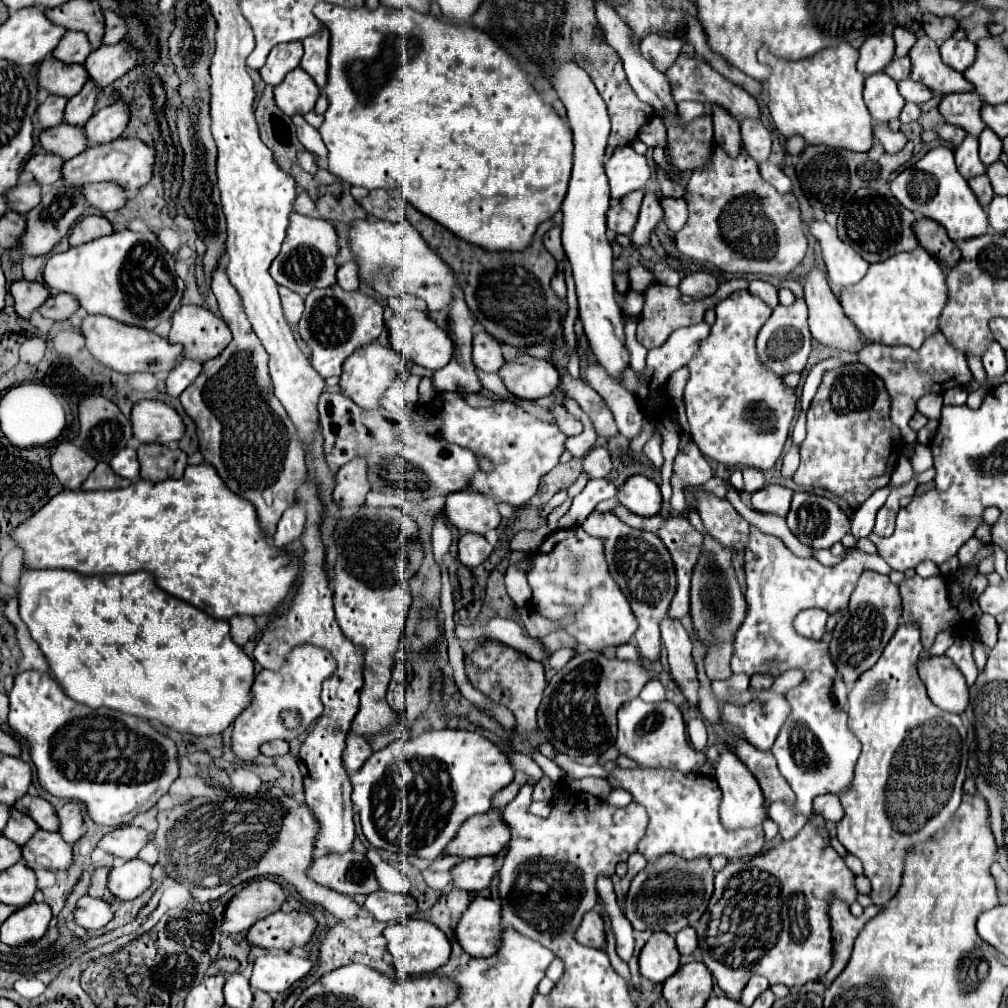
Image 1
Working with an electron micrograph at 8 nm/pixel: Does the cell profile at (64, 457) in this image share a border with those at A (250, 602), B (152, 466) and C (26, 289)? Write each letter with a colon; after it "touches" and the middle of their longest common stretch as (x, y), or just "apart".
A: touches (71, 489)
B: apart
C: apart

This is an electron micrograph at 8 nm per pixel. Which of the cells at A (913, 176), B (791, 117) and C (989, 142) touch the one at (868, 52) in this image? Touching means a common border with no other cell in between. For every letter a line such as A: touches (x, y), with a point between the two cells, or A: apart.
A: apart
B: touches (856, 65)
C: apart

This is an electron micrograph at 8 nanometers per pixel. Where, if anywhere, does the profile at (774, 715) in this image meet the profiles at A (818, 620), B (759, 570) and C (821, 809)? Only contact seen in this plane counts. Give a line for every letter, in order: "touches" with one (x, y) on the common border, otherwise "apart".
A: apart
B: touches (785, 720)
C: apart

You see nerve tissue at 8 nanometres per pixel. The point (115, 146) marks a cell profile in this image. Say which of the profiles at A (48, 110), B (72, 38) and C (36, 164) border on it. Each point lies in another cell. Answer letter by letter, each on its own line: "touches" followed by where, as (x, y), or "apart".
A: apart
B: apart
C: touches (62, 171)

